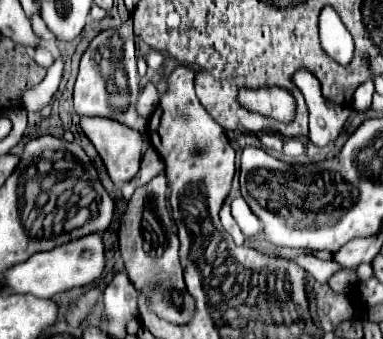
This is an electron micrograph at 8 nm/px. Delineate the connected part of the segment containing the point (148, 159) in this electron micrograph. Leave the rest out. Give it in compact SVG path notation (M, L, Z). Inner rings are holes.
M149 147L143 155L143 161L141 161L141 169L139 169L139 179L141 183L147 183L151 181L159 171L165 171L165 161L161 159L161 155Z

